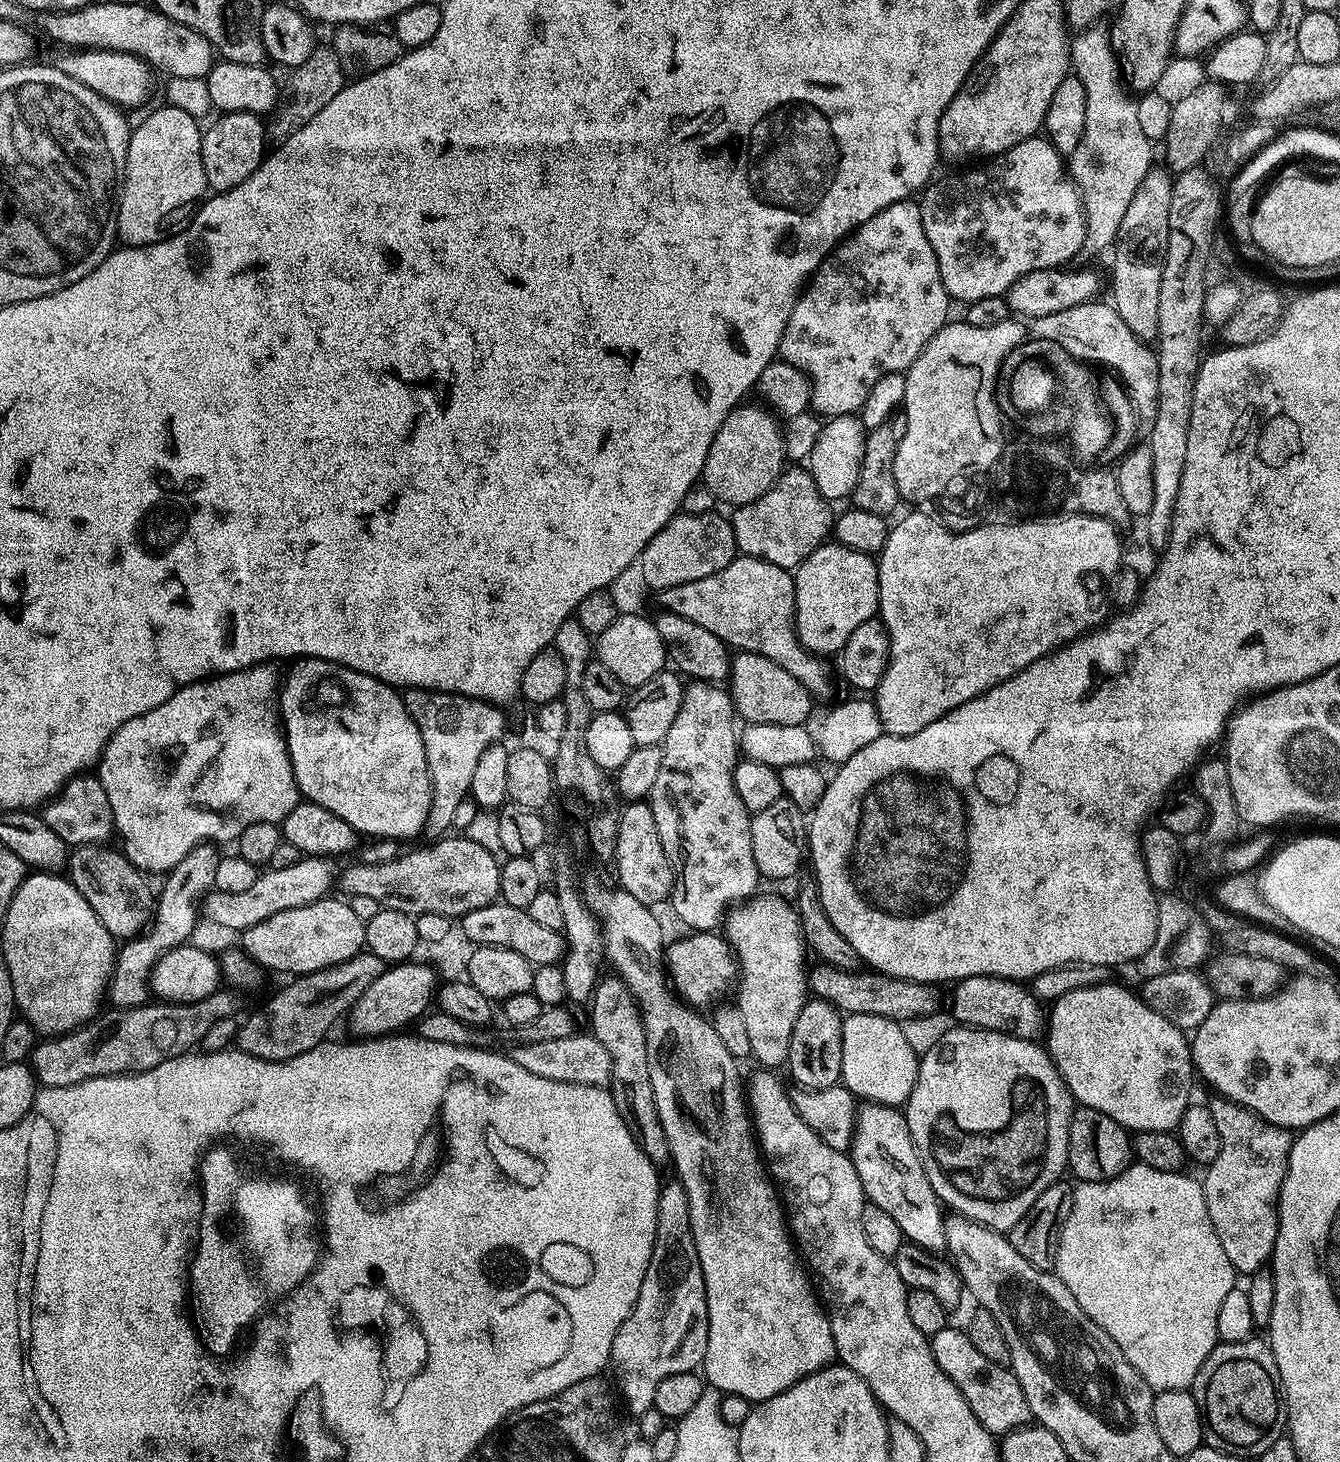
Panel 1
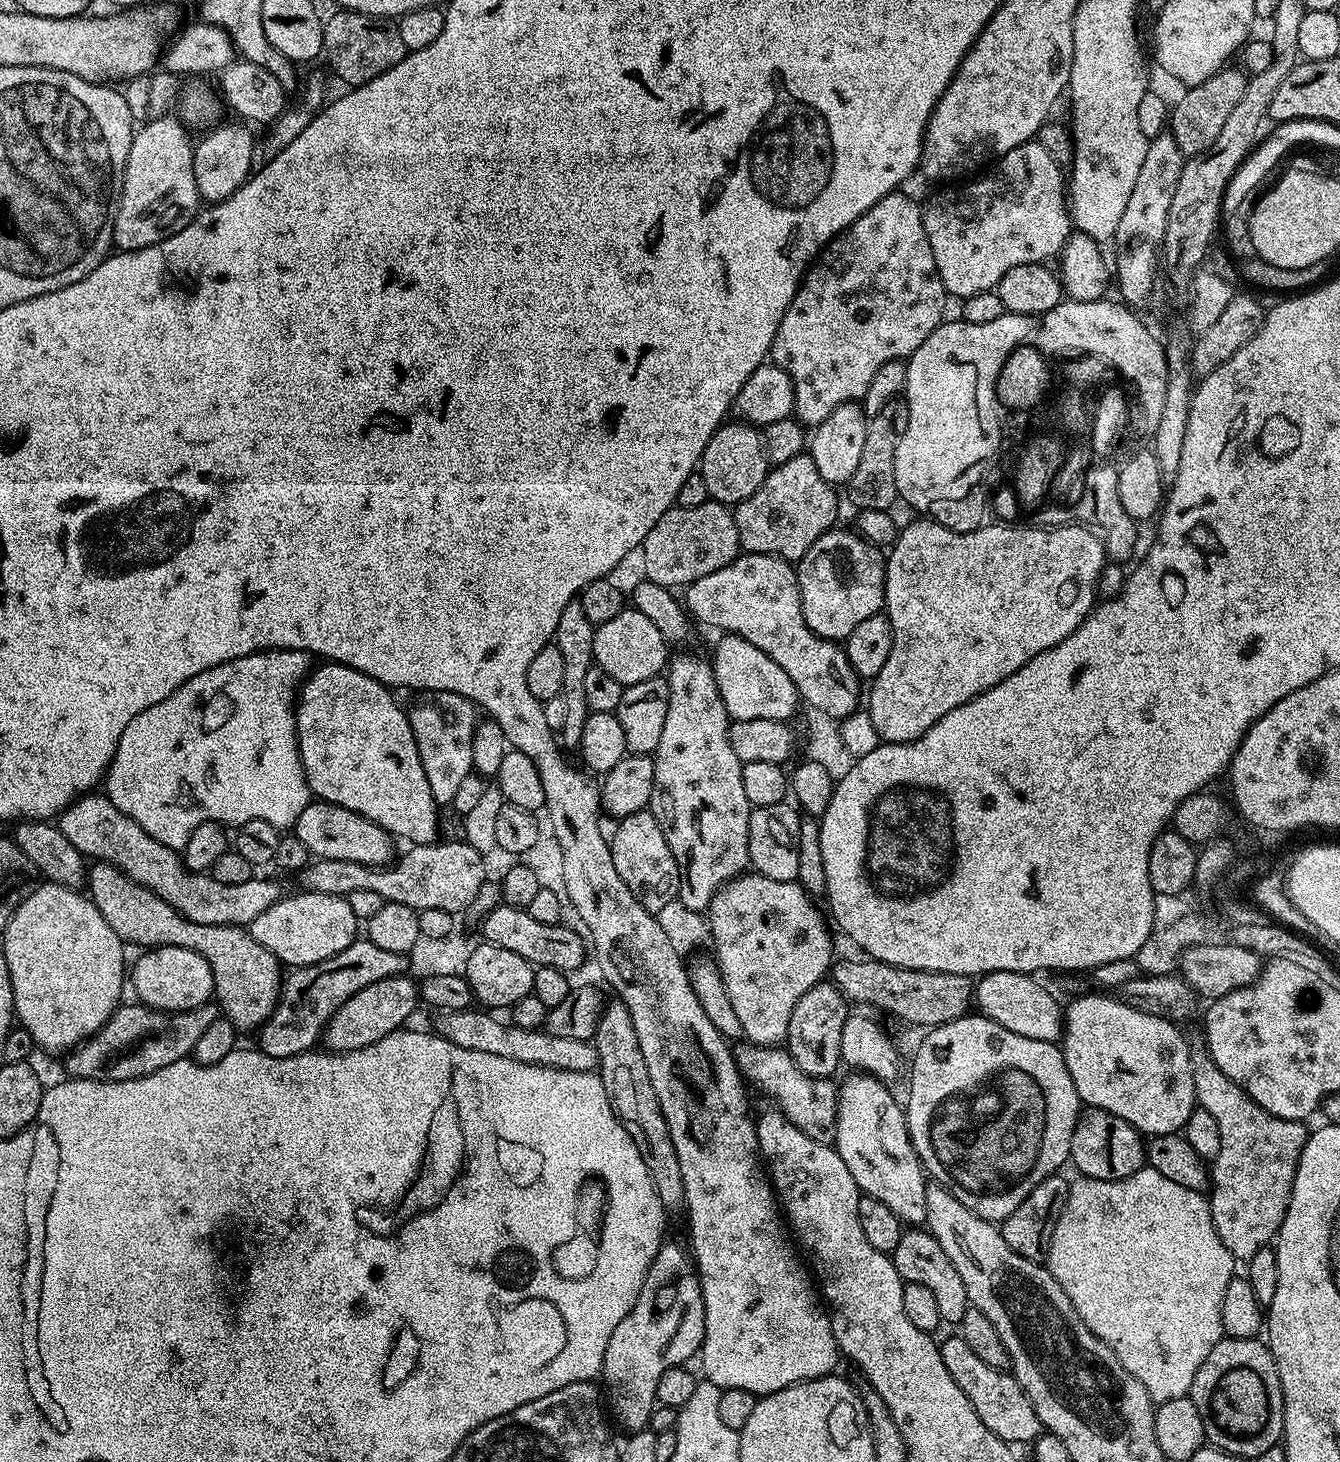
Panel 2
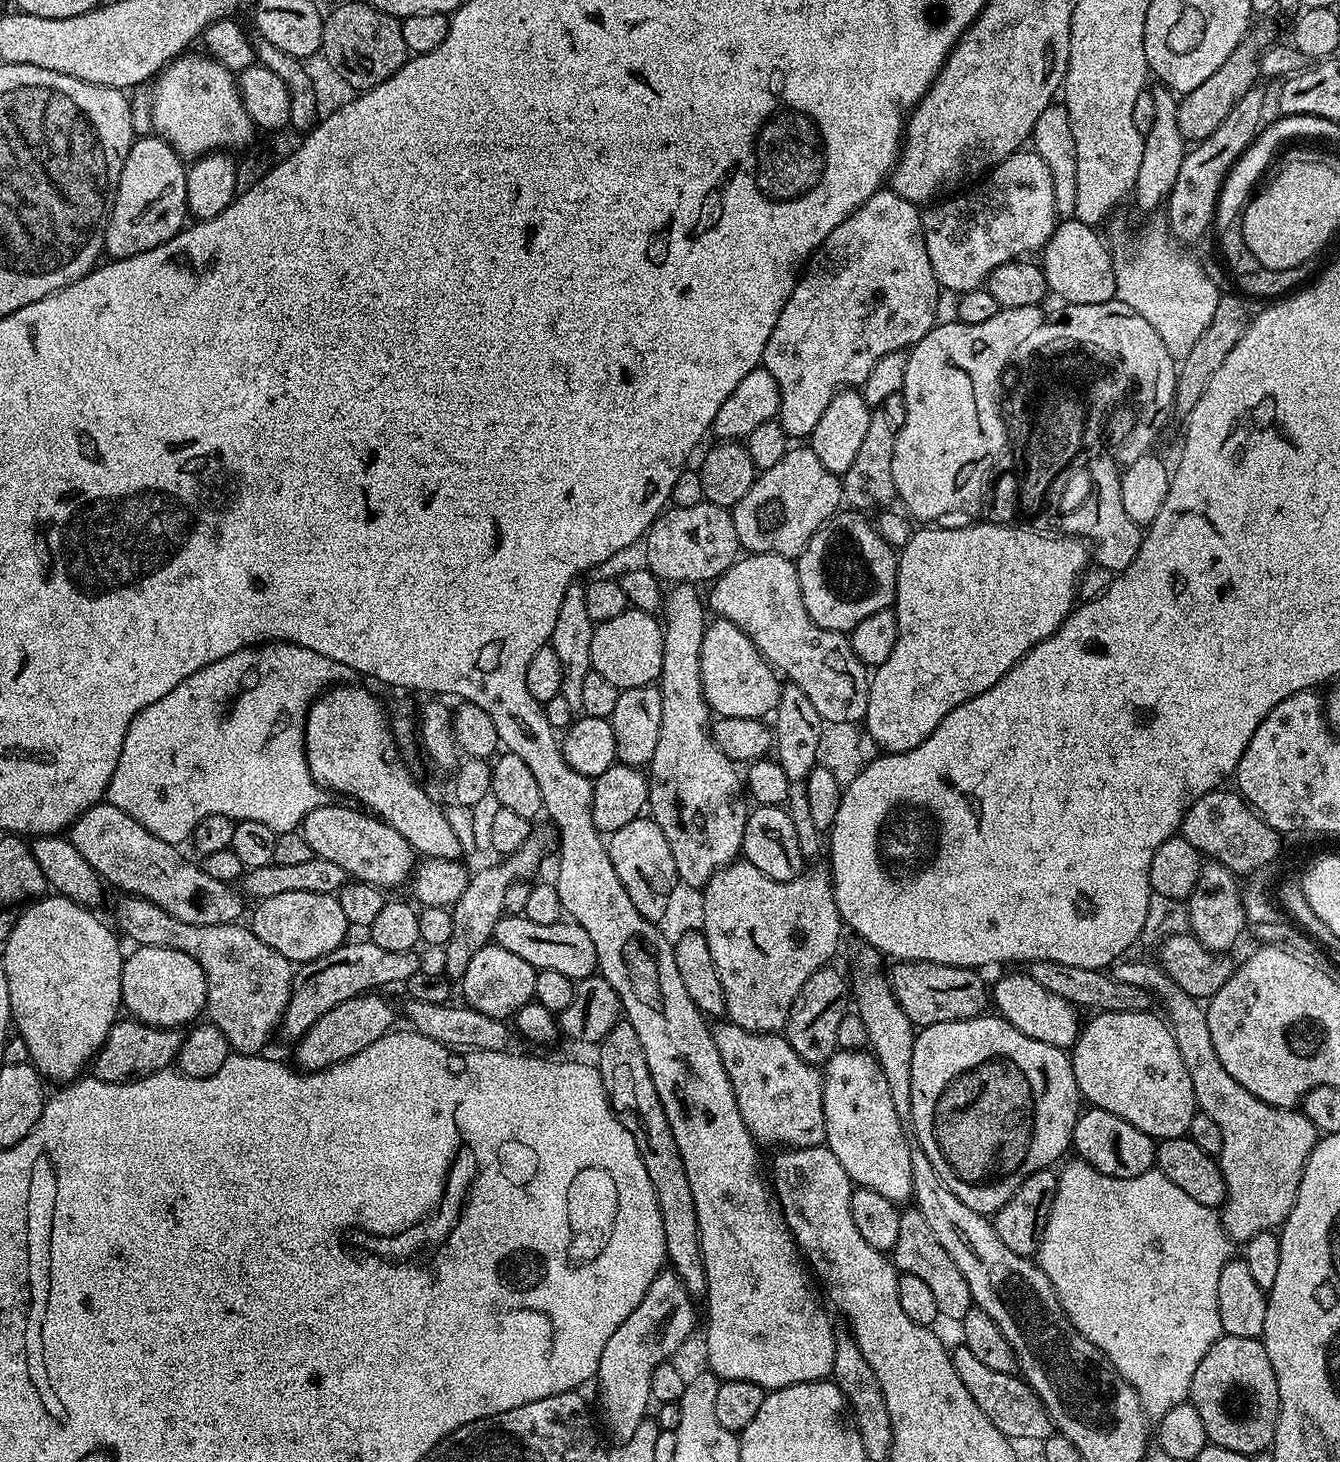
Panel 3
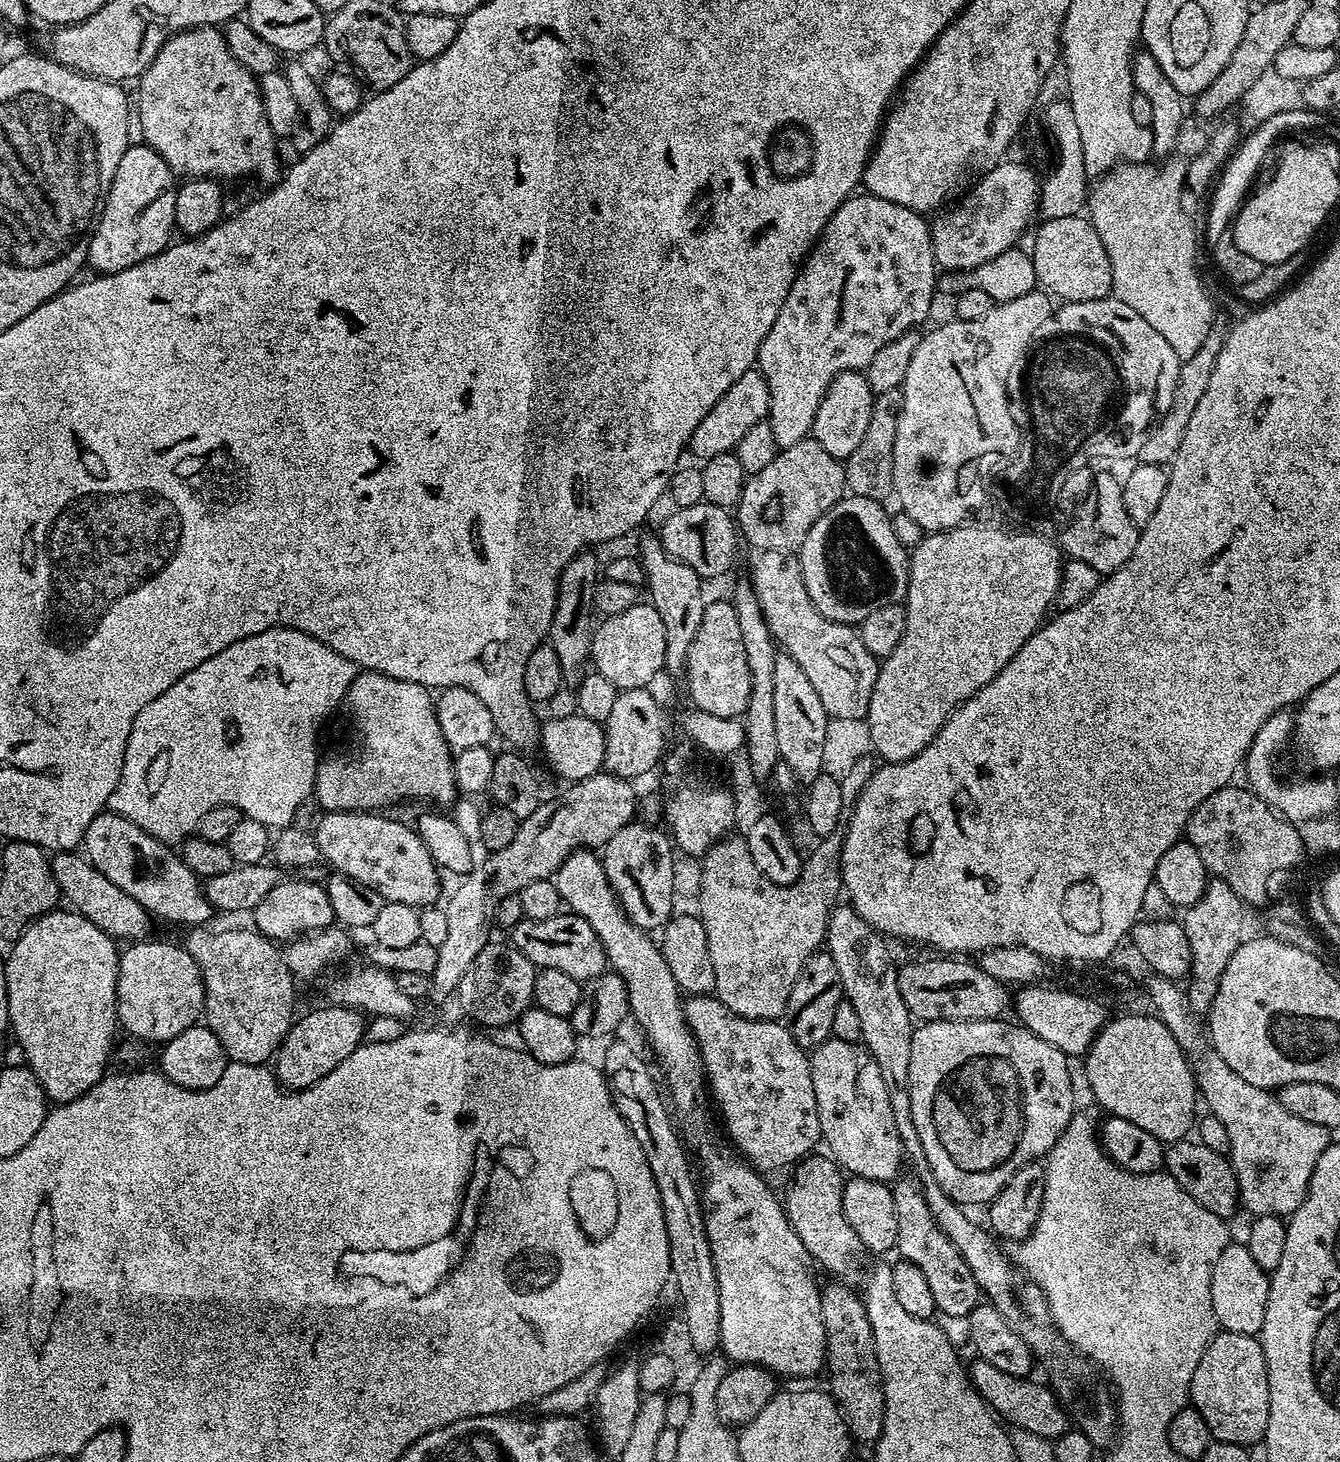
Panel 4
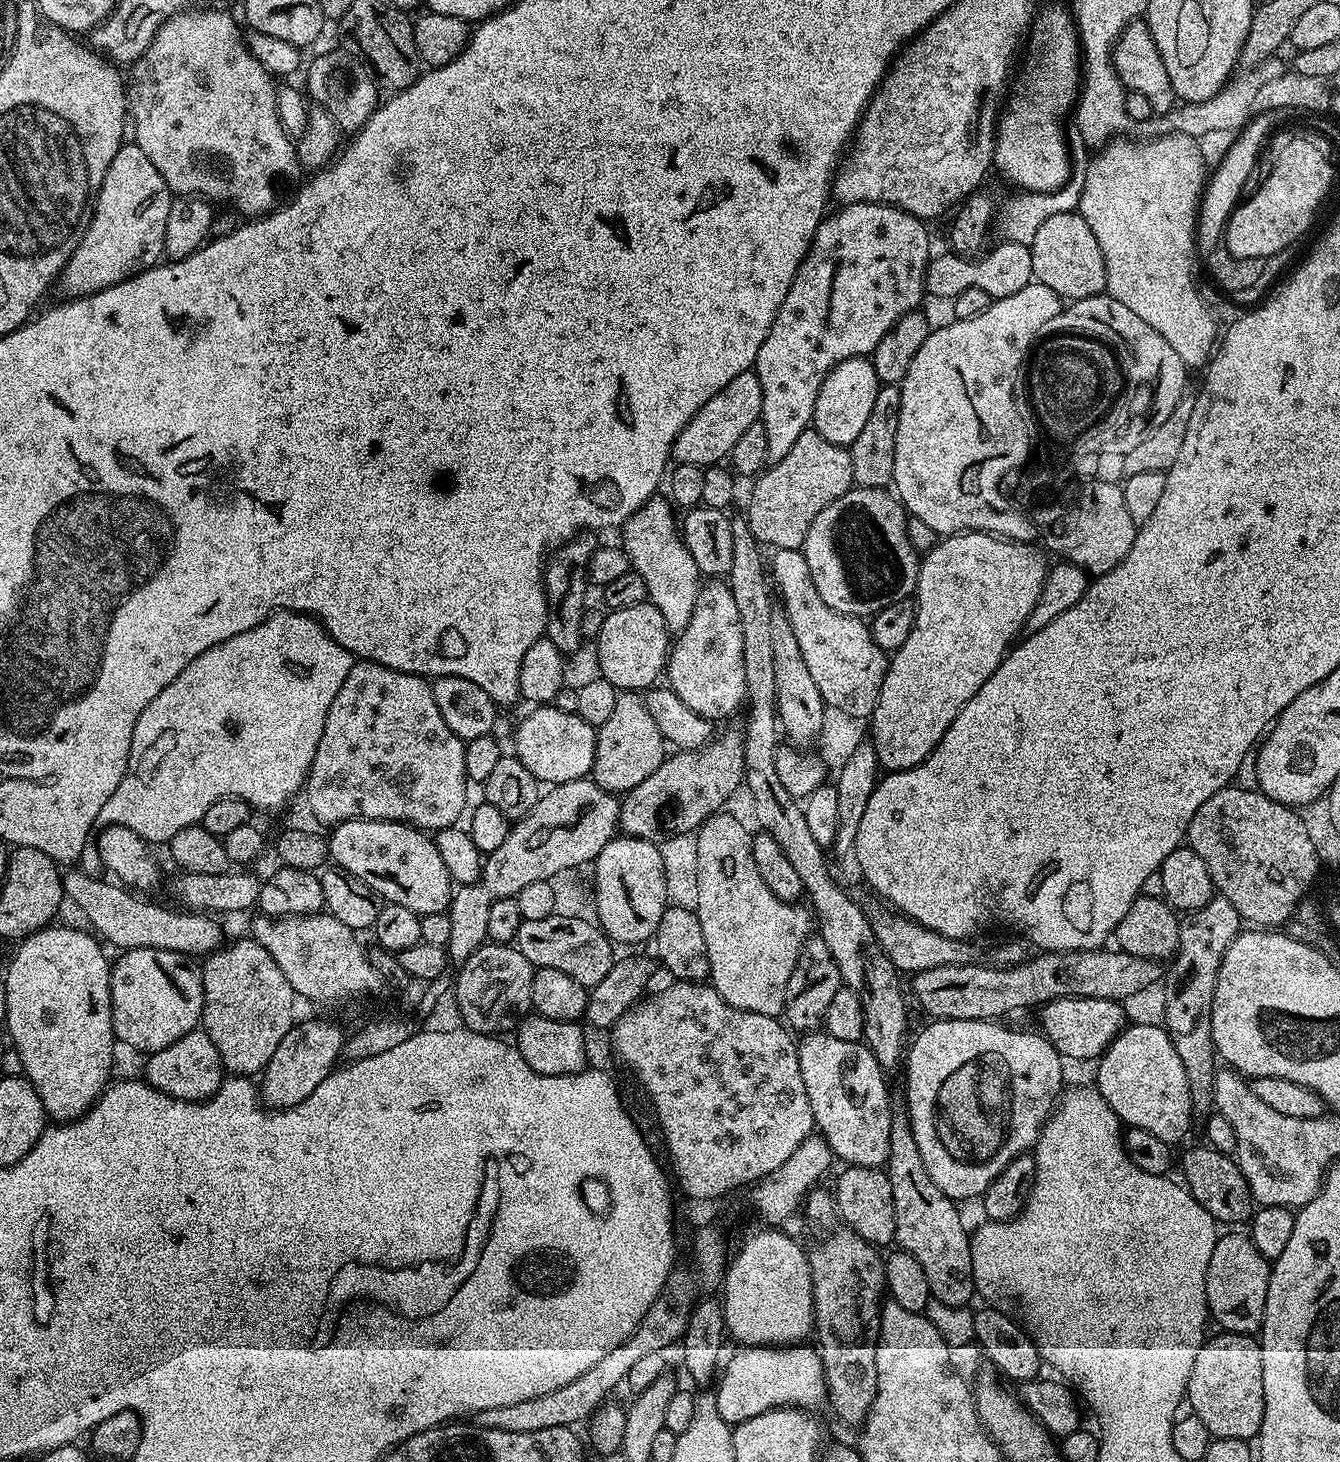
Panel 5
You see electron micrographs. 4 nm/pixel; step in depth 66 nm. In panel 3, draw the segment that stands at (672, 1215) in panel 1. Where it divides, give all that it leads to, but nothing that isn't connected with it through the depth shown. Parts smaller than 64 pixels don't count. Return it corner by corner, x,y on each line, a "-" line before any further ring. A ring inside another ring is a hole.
662,1270
650,1282
650,1290
644,1291
642,1302
628,1315
626,1322
610,1334
610,1342
606,1342
606,1350
602,1350
602,1358
598,1362
598,1370
594,1377
594,1385
600,1391
600,1412
604,1415
604,1424
610,1435
616,1439
617,1445
630,1442
630,1438
638,1431
638,1426
649,1415
648,1404
652,1400
650,1394
650,1378
652,1371
660,1364
667,1364
673,1359
672,1355
683,1346
696,1324
696,1308
693,1297
688,1295
686,1286
680,1280
675,1270

